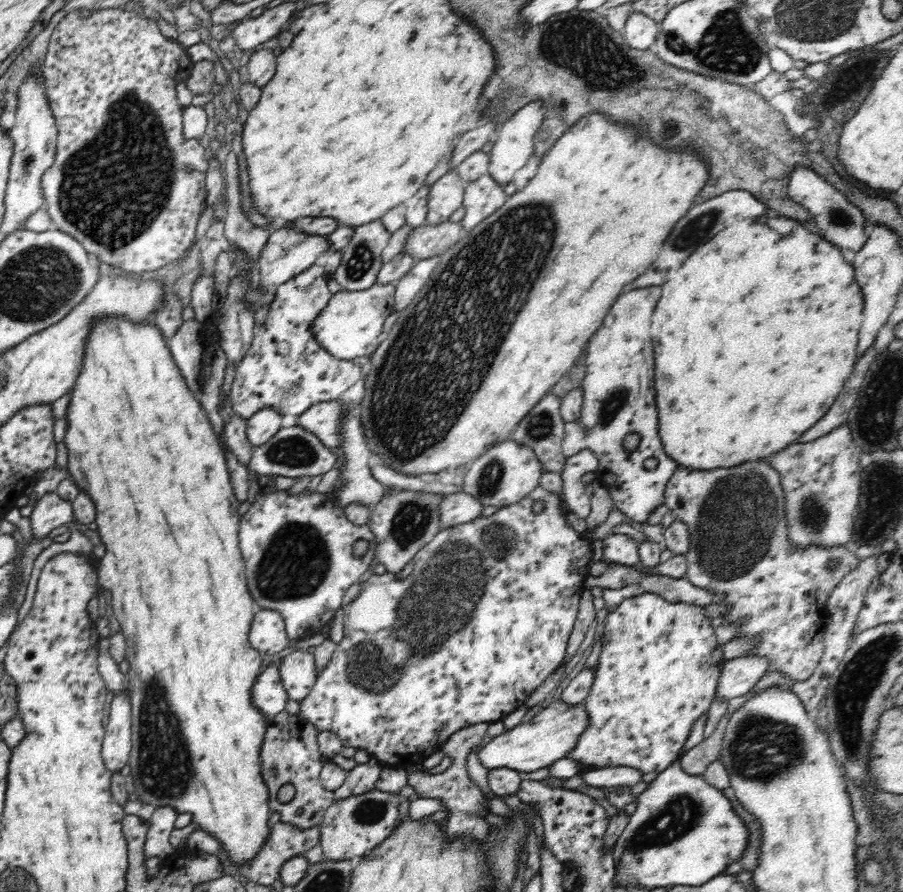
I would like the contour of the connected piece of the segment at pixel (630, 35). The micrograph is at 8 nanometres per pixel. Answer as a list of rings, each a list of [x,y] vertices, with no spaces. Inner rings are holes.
[[[634,12],[630,14],[622,31],[625,41],[636,50],[648,50],[656,42],[660,35],[661,28],[659,23],[651,18]]]

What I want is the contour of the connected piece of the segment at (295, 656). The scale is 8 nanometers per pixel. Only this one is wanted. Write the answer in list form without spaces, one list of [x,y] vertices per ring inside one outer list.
[[[306,650],[293,651],[279,660],[278,674],[289,698],[299,702],[312,688],[317,677],[313,660]]]

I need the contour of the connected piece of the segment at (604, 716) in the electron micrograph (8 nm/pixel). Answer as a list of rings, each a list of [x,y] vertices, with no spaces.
[[[643,592],[615,606],[601,630],[601,648],[592,682],[581,702],[588,724],[564,759],[577,762],[585,770],[625,766],[635,768],[640,775],[663,772],[680,758],[692,722],[708,710],[713,700],[723,658],[710,619],[702,613],[702,606],[670,604],[657,594]]]

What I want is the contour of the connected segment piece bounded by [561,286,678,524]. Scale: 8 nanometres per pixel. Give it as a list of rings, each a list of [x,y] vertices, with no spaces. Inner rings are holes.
[[[648,286],[648,288],[634,288],[630,292],[624,292],[616,298],[612,308],[608,310],[608,316],[602,320],[602,326],[596,330],[592,340],[584,345],[584,360],[586,360],[586,374],[580,384],[582,402],[580,412],[576,418],[565,424],[561,451],[564,456],[576,454],[579,450],[590,449],[598,459],[598,468],[594,471],[595,484],[604,486],[610,493],[613,504],[617,506],[626,520],[640,524],[646,524],[650,512],[663,503],[663,494],[666,481],[678,469],[677,464],[670,460],[662,450],[657,433],[657,418],[655,396],[653,391],[654,365],[653,344],[651,335],[652,312],[656,308],[656,302],[660,298],[660,286]],[[628,432],[638,432],[641,436],[639,446],[630,451],[622,449],[622,438]],[[646,458],[656,458],[657,467],[652,471],[642,469],[642,462]]]

